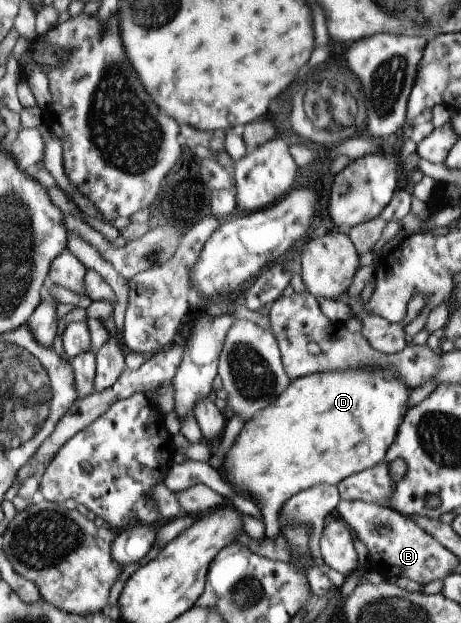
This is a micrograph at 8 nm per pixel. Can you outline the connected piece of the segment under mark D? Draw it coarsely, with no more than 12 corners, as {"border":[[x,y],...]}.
{"border":[[387,370],[290,380],[218,475],[280,531],[295,492],[382,461],[410,389]]}

